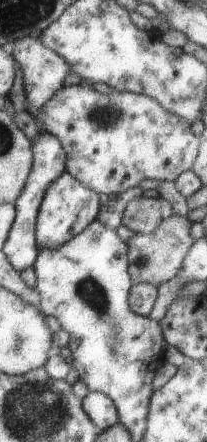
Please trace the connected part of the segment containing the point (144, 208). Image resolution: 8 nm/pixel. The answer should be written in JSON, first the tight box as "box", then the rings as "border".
{"box":[122,193,163,234],"border":[[[148,193],[130,200],[123,211],[122,223],[134,233],[151,234],[163,223],[162,203]]]}

